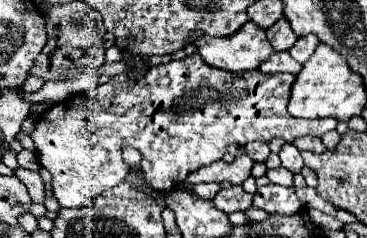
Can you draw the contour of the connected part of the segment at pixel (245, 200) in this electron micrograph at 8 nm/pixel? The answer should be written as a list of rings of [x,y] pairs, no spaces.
[[[229,186],[229,188],[221,188],[215,198],[213,198],[213,204],[231,214],[231,212],[237,212],[237,210],[247,210],[251,206],[251,200],[253,196],[247,194],[241,186]]]

